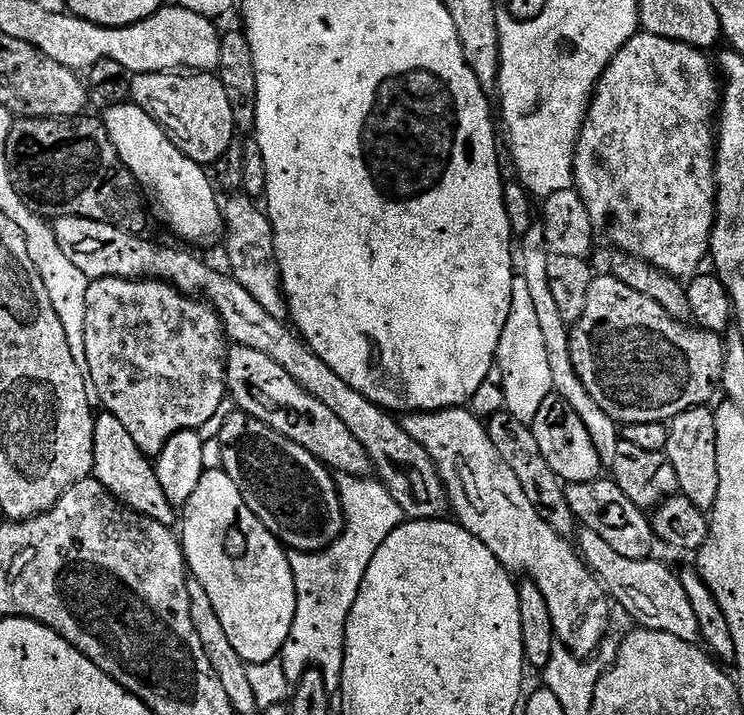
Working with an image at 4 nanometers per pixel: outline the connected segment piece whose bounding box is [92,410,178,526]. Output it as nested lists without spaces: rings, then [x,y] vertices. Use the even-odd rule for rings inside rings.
[[[107,410],[96,416],[94,426],[94,478],[106,486],[106,490],[122,504],[140,512],[144,516],[154,518],[169,526],[177,523],[177,509],[166,498],[166,490],[162,490],[162,482],[158,482],[158,474],[153,461],[138,448],[134,438],[130,438],[130,430],[122,426],[120,419]]]

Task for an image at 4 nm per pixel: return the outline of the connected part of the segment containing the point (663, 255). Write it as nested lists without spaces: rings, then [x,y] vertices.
[[[639,31],[622,50],[608,63],[588,106],[588,117],[580,131],[574,154],[572,174],[574,187],[590,210],[590,218],[597,229],[608,228],[608,236],[620,250],[627,250],[639,260],[648,260],[656,268],[663,269],[670,276],[691,278],[701,271],[700,263],[707,261],[712,246],[712,227],[716,225],[716,137],[718,135],[718,113],[722,99],[722,84],[717,69],[708,61],[707,51],[693,48],[670,38],[662,38],[653,32]]]

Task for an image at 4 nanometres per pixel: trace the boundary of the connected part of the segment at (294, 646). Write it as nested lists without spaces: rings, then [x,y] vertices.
[[[341,475],[338,480],[340,501],[344,506],[344,532],[333,544],[321,548],[319,552],[297,552],[289,555],[288,561],[296,583],[296,613],[294,626],[290,626],[290,638],[286,638],[284,648],[278,659],[282,662],[282,670],[286,670],[289,685],[296,685],[312,668],[319,668],[326,682],[328,691],[336,694],[341,691],[340,679],[344,677],[344,651],[346,650],[346,622],[350,618],[350,610],[354,606],[354,598],[358,598],[358,590],[366,578],[366,570],[370,570],[370,562],[374,554],[378,554],[378,546],[394,534],[406,517],[402,506],[390,494],[390,490],[376,478]]]

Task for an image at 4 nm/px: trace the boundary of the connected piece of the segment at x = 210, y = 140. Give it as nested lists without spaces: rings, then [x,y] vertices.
[[[137,72],[133,78],[131,99],[144,112],[150,113],[167,130],[195,164],[201,166],[215,165],[222,154],[234,143],[238,136],[238,129],[234,122],[234,110],[228,97],[228,91],[219,75],[212,72],[196,72],[195,74],[181,74],[174,72]]]

